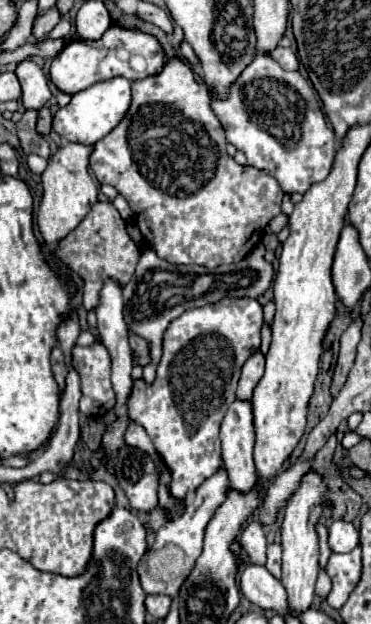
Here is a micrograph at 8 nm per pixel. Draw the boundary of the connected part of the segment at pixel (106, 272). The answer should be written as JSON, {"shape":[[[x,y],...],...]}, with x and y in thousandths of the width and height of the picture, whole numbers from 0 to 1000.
{"shape":[[[296,322],[248,329],[243,341],[221,351],[221,357],[189,377],[156,386],[151,409],[167,415],[167,421],[178,421],[199,438],[221,444],[226,450],[221,482],[232,498],[253,498],[264,492],[280,450],[307,447],[318,457],[340,457],[377,418],[377,399],[345,377],[334,351]]]}

